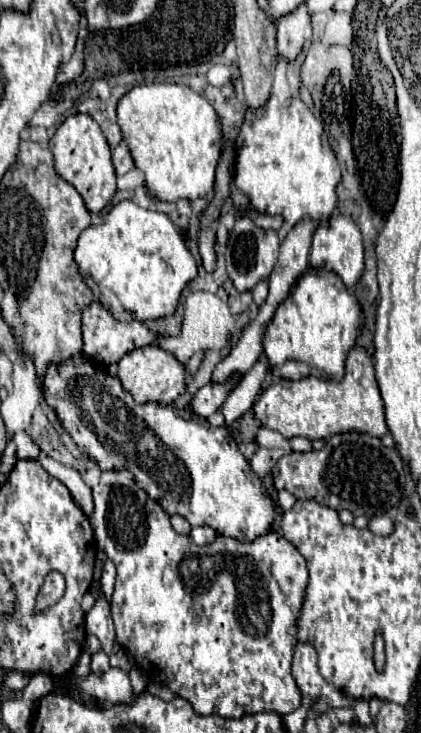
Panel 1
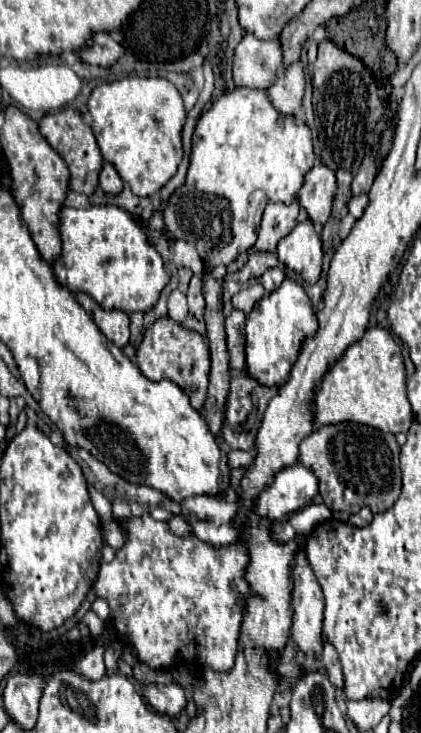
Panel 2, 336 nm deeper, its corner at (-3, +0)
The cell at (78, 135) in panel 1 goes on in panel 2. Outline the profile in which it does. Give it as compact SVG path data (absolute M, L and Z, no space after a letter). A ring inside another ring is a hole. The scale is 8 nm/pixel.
M65 108L59 112L49 112L39 120L39 130L45 136L45 140L61 154L61 158L67 162L69 172L71 172L71 180L69 180L69 188L73 192L91 196L95 192L95 188L99 186L99 172L103 166L103 156L99 152L97 140L93 138L91 128L83 122L81 112L75 108Z

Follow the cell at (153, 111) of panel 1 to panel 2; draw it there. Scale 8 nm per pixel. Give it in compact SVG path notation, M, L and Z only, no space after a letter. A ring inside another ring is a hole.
M123 78L117 82L107 82L101 86L95 86L89 96L89 114L93 118L93 134L97 138L97 144L101 148L101 154L107 162L111 162L121 180L129 184L131 192L137 196L153 196L157 194L175 174L183 156L183 144L181 144L181 130L187 120L187 110L183 104L183 98L175 84L171 84L165 78Z

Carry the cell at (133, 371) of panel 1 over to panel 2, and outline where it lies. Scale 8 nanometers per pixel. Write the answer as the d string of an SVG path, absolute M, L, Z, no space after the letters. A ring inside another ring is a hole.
M159 318L151 328L145 330L145 336L137 348L135 364L139 372L149 380L171 380L175 382L191 400L191 406L201 410L209 384L209 348L205 338L193 330L185 330L175 324L171 318Z

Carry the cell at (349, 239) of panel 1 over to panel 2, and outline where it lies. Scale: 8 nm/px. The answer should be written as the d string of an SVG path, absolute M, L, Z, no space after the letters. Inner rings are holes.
M311 220L297 224L291 234L279 240L277 258L289 270L301 274L305 282L313 284L319 280L323 262L323 240Z

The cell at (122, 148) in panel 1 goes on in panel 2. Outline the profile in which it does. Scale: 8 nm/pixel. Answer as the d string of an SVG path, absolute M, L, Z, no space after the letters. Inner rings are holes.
M103 164L101 176L99 176L99 186L107 194L119 194L121 192L123 182L121 182L121 178L119 178L119 174L117 174L113 164Z

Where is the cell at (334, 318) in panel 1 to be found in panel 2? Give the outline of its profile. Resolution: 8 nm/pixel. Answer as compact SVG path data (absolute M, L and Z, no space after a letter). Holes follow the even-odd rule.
M285 278L283 284L273 290L271 294L265 294L253 308L253 312L247 316L247 342L245 342L245 356L247 356L247 372L261 382L263 386L279 386L283 380L287 380L301 346L307 338L313 338L317 334L319 322L315 308L307 296L307 292L291 278Z

